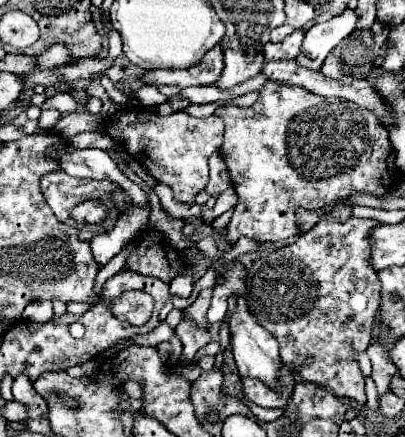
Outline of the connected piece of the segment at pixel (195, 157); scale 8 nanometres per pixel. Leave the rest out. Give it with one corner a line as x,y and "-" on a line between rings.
145,107
121,111
117,123
107,123
107,133
121,141
123,149
139,161
157,181
169,185
175,199
181,203
193,203
195,195
205,189
209,181
207,159
221,147
223,141
223,121
217,115
197,119
183,111
169,117
161,117

